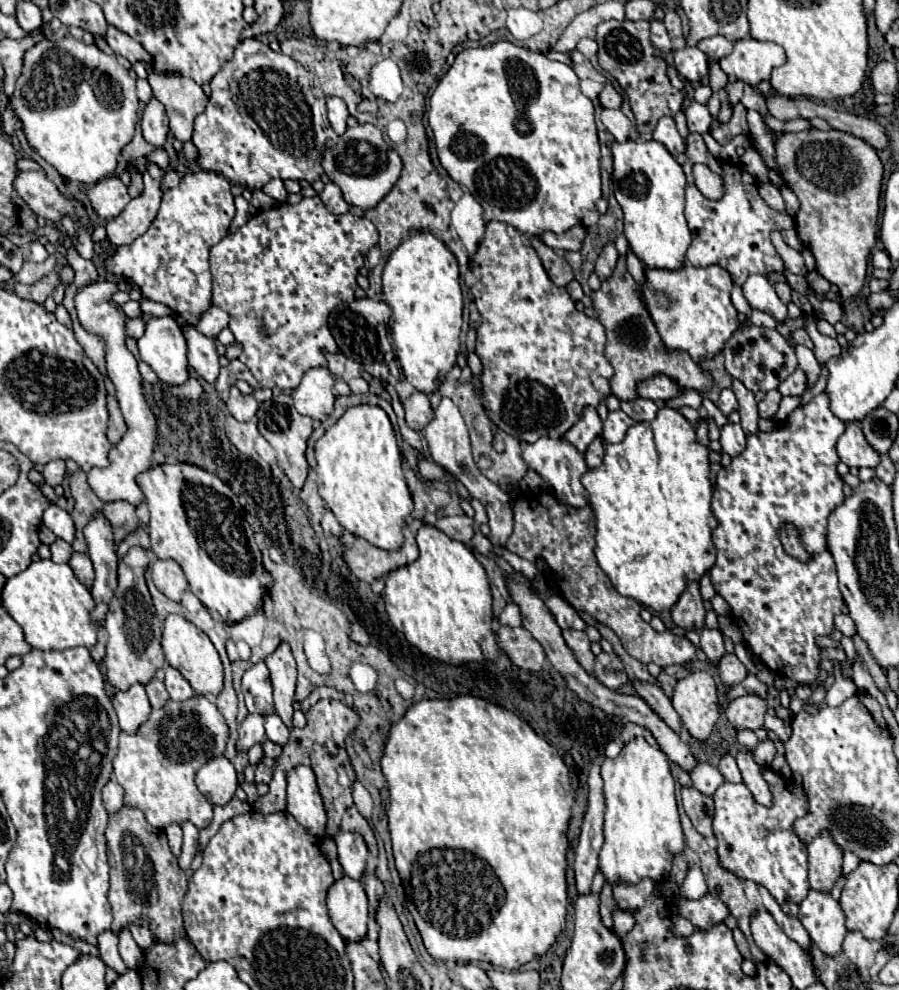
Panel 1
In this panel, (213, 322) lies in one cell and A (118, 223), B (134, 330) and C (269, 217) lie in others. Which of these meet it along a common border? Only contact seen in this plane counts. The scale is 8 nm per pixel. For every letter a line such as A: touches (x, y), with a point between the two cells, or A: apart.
A: apart
B: apart
C: touches (223, 310)

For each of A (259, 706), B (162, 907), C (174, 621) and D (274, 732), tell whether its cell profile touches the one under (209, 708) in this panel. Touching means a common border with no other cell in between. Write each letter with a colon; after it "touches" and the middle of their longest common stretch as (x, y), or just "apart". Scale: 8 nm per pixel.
A: apart
B: touches (145, 816)
C: touches (203, 695)
D: apart

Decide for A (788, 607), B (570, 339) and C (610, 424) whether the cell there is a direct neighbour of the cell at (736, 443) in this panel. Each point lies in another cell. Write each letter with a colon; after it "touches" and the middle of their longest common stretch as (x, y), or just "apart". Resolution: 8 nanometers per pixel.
A: touches (745, 448)
B: apart
C: apart

